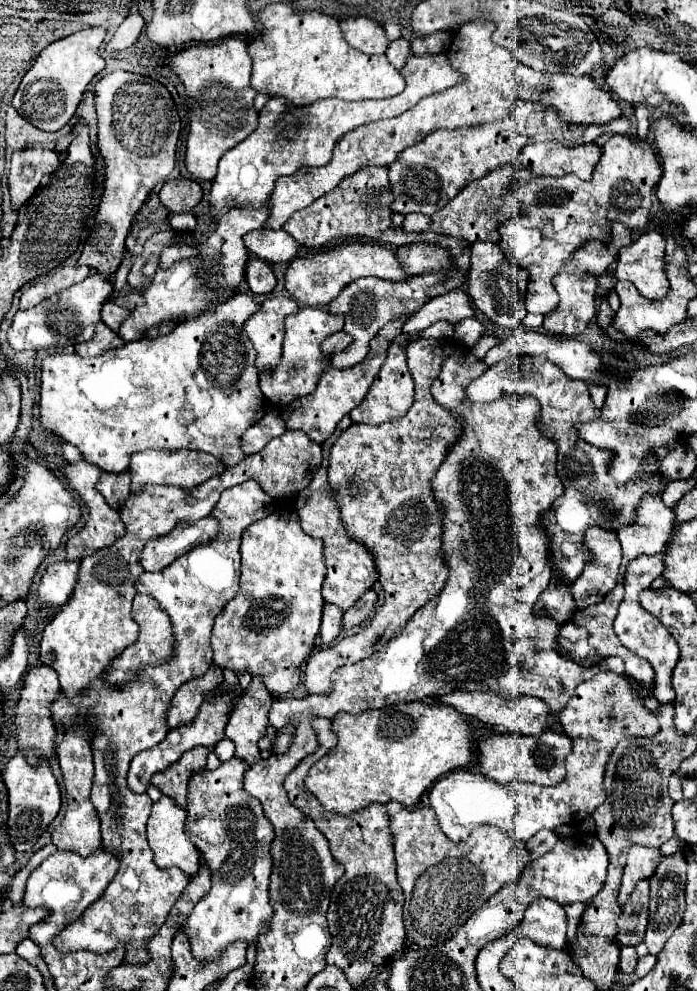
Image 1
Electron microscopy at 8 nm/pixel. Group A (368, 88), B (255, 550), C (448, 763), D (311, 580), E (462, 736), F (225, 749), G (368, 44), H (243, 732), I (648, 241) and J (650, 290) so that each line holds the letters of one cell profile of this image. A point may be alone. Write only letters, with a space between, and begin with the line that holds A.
A
B D
C E
F
G
H
I J

